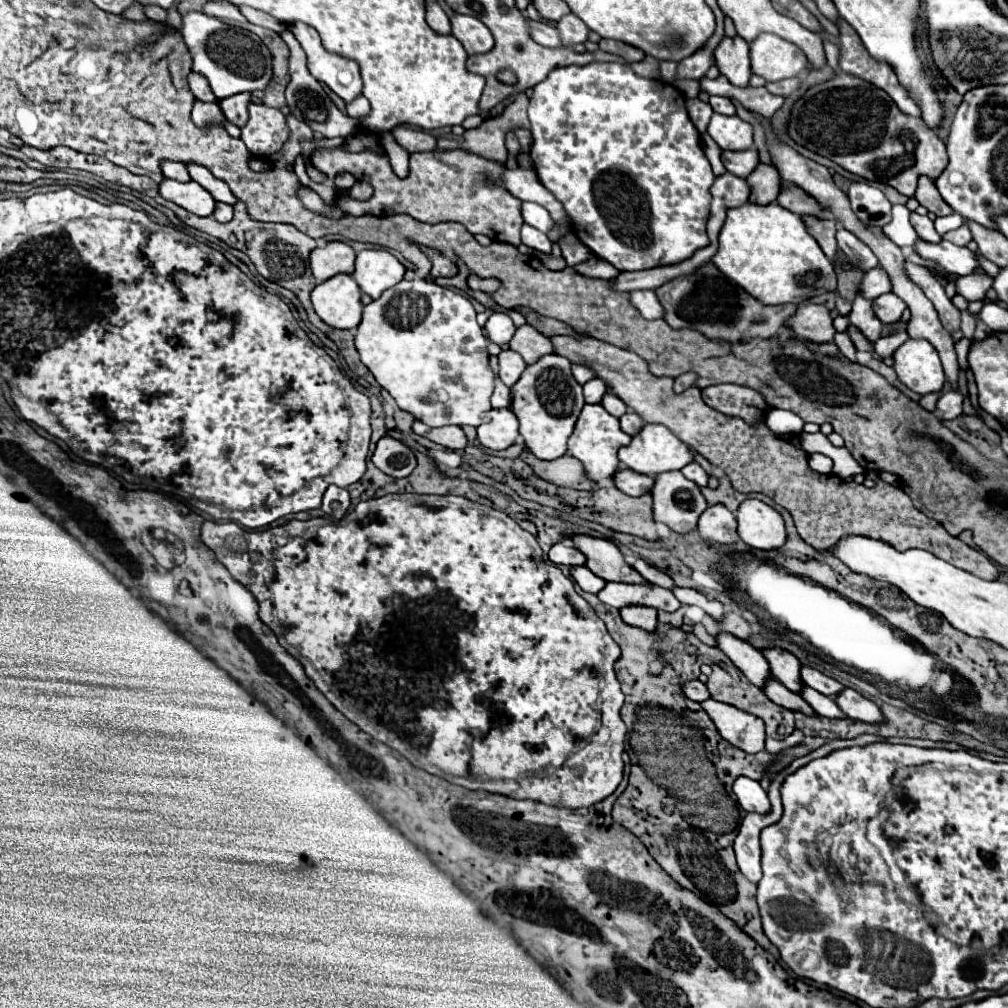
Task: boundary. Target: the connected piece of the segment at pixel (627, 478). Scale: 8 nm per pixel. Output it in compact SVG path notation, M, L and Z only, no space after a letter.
M619 470L619 474L615 476L615 486L627 494L627 496L643 496L647 492L651 492L655 484L653 476L643 476L643 474L635 474L633 470Z

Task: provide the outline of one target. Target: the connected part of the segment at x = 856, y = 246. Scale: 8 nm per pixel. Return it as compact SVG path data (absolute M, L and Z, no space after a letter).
M839 228L839 230L837 230L837 246L839 246L839 250L843 250L849 258L855 258L855 262L859 262L859 266L861 266L863 270L869 270L869 268L873 268L873 266L879 264L879 260L875 258L875 254L873 254L855 234L851 234L851 232L845 230L845 228Z

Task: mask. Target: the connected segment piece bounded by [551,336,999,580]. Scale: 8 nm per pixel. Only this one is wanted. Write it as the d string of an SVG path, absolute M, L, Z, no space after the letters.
M555 336L551 342L559 356L593 368L597 376L603 378L613 392L643 418L643 422L667 426L687 446L707 458L713 466L721 468L737 492L761 492L785 508L793 516L799 536L815 550L829 552L845 534L859 534L879 538L881 542L895 546L895 550L921 548L983 580L999 580L999 568L993 560L959 538L951 538L937 520L919 512L899 486L879 480L867 488L857 482L849 484L835 474L825 476L813 472L807 464L807 452L801 448L799 434L775 434L765 426L765 422L747 426L743 418L725 416L703 402L699 388L687 388L683 394L675 394L673 378L657 378L649 374L647 362L629 350L595 338Z

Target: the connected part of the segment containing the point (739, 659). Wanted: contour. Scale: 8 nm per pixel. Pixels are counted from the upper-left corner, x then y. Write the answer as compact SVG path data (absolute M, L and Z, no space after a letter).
M719 634L717 642L719 642L719 648L731 658L731 662L747 676L751 684L765 688L767 680L773 678L767 658L763 658L759 650L749 646L749 642L739 640L731 634Z

